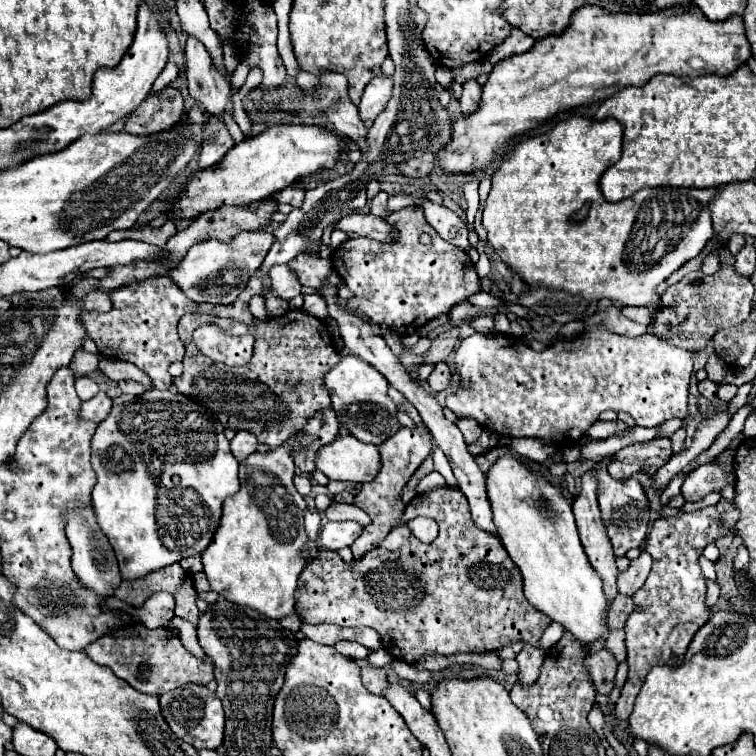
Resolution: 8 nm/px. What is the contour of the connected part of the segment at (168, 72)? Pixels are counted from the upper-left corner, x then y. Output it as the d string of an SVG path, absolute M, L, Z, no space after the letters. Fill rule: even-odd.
M167 64L167 66L165 66L165 70L161 72L161 76L155 80L155 84L153 84L153 88L151 88L149 96L155 96L155 92L169 88L169 86L173 84L173 80L175 80L175 78L177 78L177 68L175 68L173 64Z

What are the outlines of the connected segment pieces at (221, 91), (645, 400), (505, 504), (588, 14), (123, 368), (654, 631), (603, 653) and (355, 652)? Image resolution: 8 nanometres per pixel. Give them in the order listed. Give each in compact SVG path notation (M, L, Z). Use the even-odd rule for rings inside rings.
M187 38L185 44L187 58L187 86L189 94L213 116L221 116L225 104L229 102L229 78L221 76L221 72L213 66L211 54L207 48L195 40Z
M595 326L593 332L589 334L583 334L579 338L573 338L573 340L557 340L553 346L545 348L543 352L535 352L533 348L529 348L527 344L523 344L521 340L517 338L505 338L505 334L499 334L499 332L487 332L487 334L471 334L467 338L461 340L459 344L459 350L455 352L455 368L457 368L457 374L461 376L461 388L457 394L451 394L447 396L447 408L451 408L455 412L457 418L475 418L483 428L489 428L489 432L495 432L499 436L511 436L511 438L543 438L543 440L553 440L557 444L563 444L563 440L571 442L575 438L575 442L579 442L579 438L587 432L587 428L597 422L599 414L605 412L605 410L623 410L623 412L629 412L633 418L635 418L635 424L637 426L659 426L663 424L665 420L669 418L685 418L687 416L687 390L689 390L689 378L693 374L693 360L691 360L691 354L687 350L679 350L677 346L671 346L671 342L667 340L661 340L661 338L655 338L653 334L643 334L643 336L637 336L637 338L629 338L629 336L619 336L619 334L611 334L607 332L605 328L599 328Z
M513 454L501 456L487 472L487 498L493 510L493 522L497 526L499 538L509 552L511 560L523 574L525 582L525 598L551 620L565 626L577 640L583 644L593 644L603 640L609 634L607 628L607 598L603 594L603 582L595 574L593 566L587 560L587 554L581 546L575 516L571 504L563 496L563 492L547 482L543 476L535 474L525 462L515 458Z
M677 4L649 14L613 13L599 6L581 6L571 16L571 22L563 30L563 34L545 36L537 40L531 50L505 58L493 68L487 84L483 86L479 110L471 116L461 114L461 118L453 122L451 142L443 150L439 150L439 166L447 172L473 172L485 168L495 156L505 150L509 138L541 126L557 112L605 100L627 86L643 86L657 74L703 76L707 72L715 72L717 76L729 76L739 66L743 66L749 56L751 46L745 36L743 16L727 18L727 22L711 22L693 4L689 8Z
M99 356L99 370L109 378L109 380L137 380L145 386L145 390L153 388L151 380L133 364L127 364L123 360L115 360L115 358L105 358L105 356Z
M721 498L715 506L707 506L679 518L659 518L657 526L651 526L645 550L653 558L653 568L645 584L633 594L635 608L625 624L629 680L621 690L621 698L617 700L613 712L615 724L627 722L633 710L633 700L639 694L649 670L657 664L679 666L695 632L709 620L711 610L705 606L707 584L699 558L707 544L715 542L717 538L731 536L737 520L739 510L733 506L733 502Z
M601 648L601 650L587 656L585 666L593 678L595 692L609 694L615 686L615 674L617 674L617 666L619 666L615 656L607 648Z
M337 642L335 650L341 652L343 656L349 656L349 658L355 658L355 660L357 658L367 658L367 654L369 654L369 650L365 646L355 644L355 642Z

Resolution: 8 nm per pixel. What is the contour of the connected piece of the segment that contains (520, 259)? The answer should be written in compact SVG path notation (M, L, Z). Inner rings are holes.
M573 114L573 116L557 122L553 126L553 130L539 134L539 136L533 136L533 138L527 138L527 140L519 142L513 148L513 152L509 152L507 156L501 156L501 166L493 174L493 186L491 186L489 198L485 202L483 226L487 228L487 240L495 248L495 252L505 260L507 266L517 270L527 284L531 284L531 286L535 286L535 284L555 286L561 290L571 290L571 294L583 294L583 298L587 302L597 302L601 298L609 298L609 300L619 300L619 302L629 304L629 306L649 306L651 302L659 302L657 286L663 284L687 260L695 258L705 248L707 240L711 240L713 224L709 218L709 200L715 196L713 188L705 188L705 190L697 190L697 188L689 188L689 190L687 188L643 188L643 190L635 192L635 196L621 200L621 202L615 202L615 204L605 200L605 196L599 188L599 178L609 166L621 158L622 140L623 126L615 118L593 120L593 118Z

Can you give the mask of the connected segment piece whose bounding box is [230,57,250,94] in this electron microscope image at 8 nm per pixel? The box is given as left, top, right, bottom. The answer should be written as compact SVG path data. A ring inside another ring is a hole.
M240 57L240 63L237 66L233 75L230 77L230 87L233 94L235 94L243 86L249 73L249 69L250 68L245 58Z

